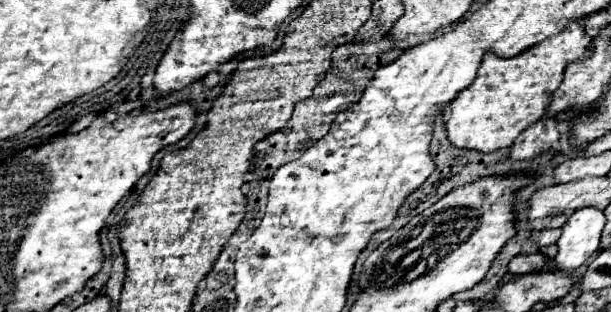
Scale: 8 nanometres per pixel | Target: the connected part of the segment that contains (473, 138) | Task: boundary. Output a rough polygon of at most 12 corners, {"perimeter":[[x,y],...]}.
{"perimeter":[[569,22],[515,58],[485,54],[447,138],[509,148],[591,38]]}

